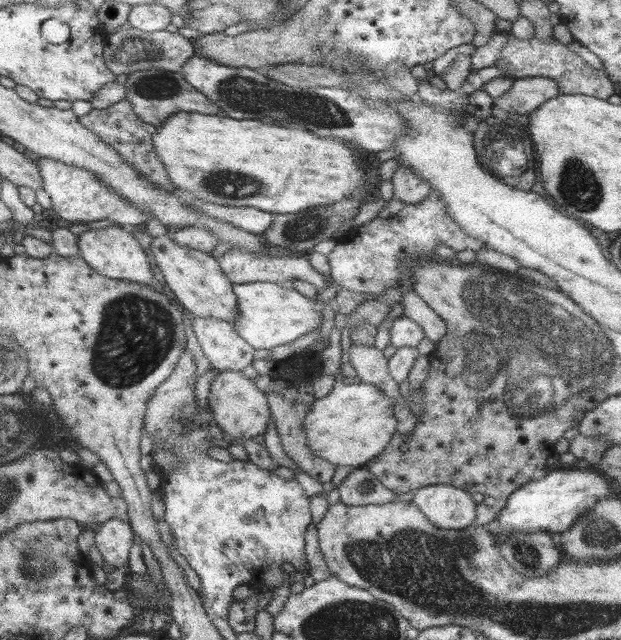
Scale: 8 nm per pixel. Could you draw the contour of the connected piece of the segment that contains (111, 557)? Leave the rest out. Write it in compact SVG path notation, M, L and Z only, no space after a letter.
M110 517L110 520L101 523L101 528L95 532L96 548L105 562L116 569L125 570L134 535L129 521Z

